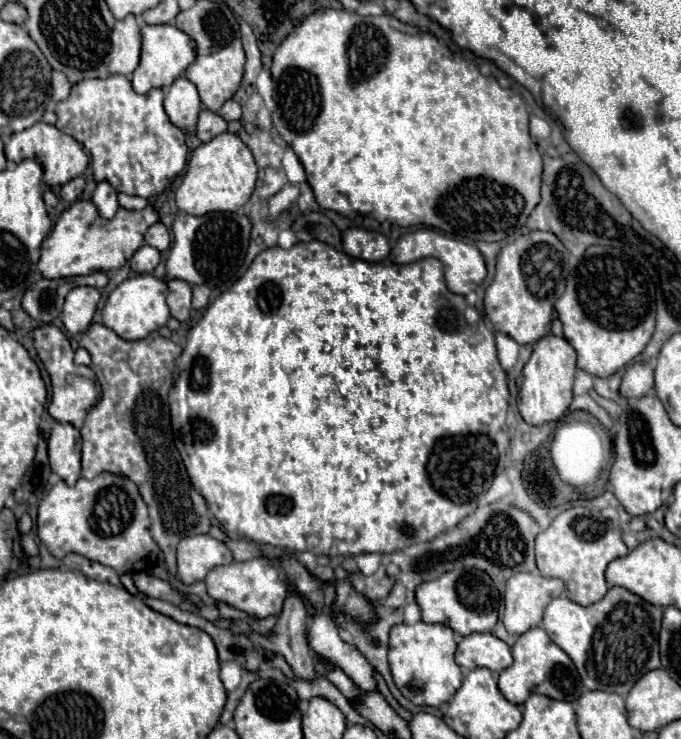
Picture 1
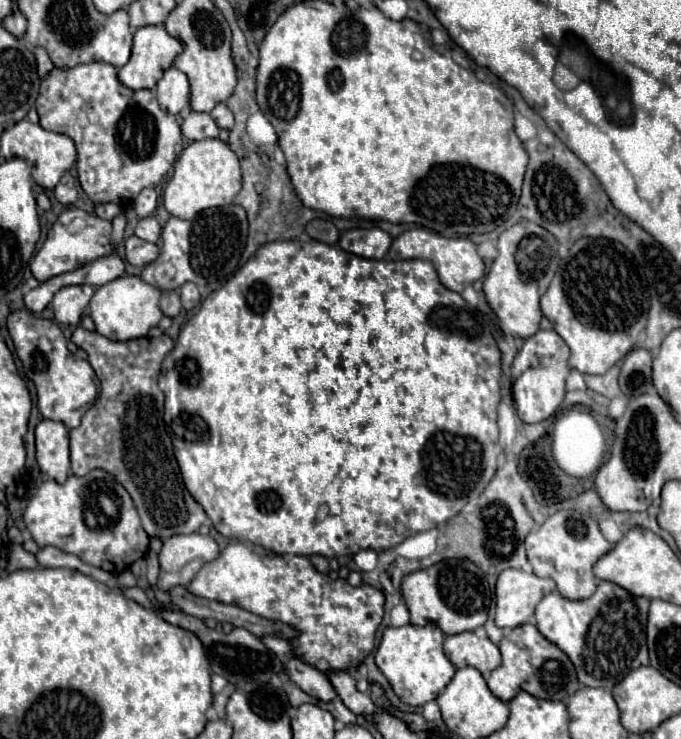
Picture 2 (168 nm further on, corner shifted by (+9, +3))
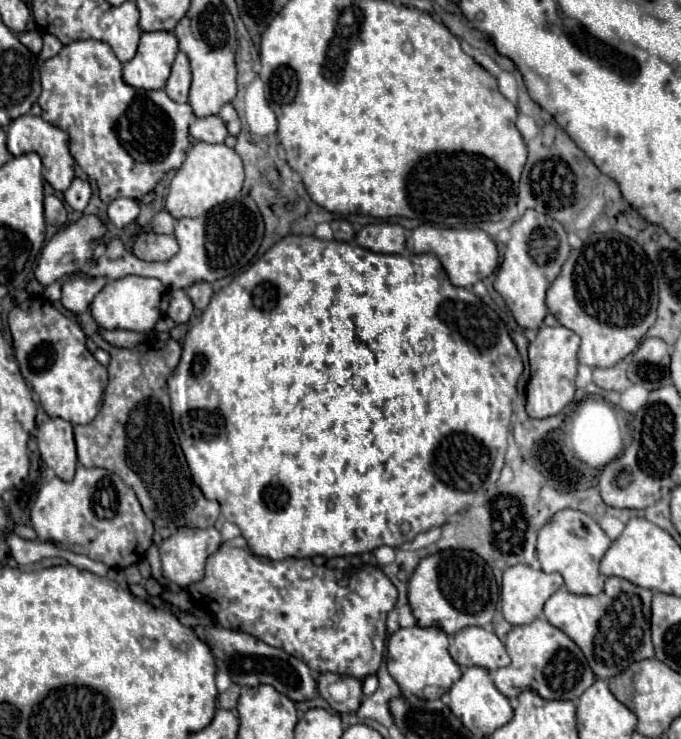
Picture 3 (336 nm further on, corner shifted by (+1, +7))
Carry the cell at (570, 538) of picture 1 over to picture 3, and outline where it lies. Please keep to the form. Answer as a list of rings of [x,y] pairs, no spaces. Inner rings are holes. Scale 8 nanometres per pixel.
[[[563,509],[551,517],[551,521],[539,531],[537,557],[545,573],[561,573],[565,587],[577,595],[599,595],[603,591],[605,577],[599,573],[599,561],[609,549],[611,539],[599,527],[593,515],[577,509]]]

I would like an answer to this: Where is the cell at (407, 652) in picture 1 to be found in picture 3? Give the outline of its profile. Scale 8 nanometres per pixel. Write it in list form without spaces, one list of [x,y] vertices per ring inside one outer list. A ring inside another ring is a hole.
[[[415,625],[395,631],[387,643],[387,669],[403,691],[411,691],[421,699],[441,699],[461,677],[461,667],[449,655],[449,635],[439,627]]]

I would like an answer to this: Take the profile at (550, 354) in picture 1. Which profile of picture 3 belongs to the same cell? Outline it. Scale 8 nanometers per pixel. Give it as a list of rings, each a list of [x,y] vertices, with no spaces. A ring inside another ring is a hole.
[[[563,325],[541,327],[535,341],[529,343],[531,379],[527,383],[527,413],[533,419],[545,419],[557,415],[573,401],[575,375],[577,375],[577,349],[579,337]]]

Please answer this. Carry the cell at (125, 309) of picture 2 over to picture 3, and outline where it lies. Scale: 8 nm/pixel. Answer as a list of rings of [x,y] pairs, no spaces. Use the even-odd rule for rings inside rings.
[[[127,275],[123,279],[107,281],[107,285],[99,291],[99,295],[91,303],[93,319],[103,329],[127,329],[137,333],[149,333],[159,317],[167,313],[169,305],[169,289],[159,279]]]

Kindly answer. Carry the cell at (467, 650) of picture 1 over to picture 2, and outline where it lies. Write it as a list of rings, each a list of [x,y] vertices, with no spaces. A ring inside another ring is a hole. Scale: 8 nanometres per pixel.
[[[463,631],[457,635],[445,637],[445,655],[457,667],[475,667],[485,677],[501,665],[501,653],[495,643],[487,637],[477,637],[473,631]]]

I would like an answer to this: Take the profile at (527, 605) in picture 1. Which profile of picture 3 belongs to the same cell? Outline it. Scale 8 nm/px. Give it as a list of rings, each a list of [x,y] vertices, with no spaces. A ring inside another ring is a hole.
[[[527,565],[509,567],[503,573],[501,607],[511,625],[525,625],[541,617],[545,601],[563,587],[559,573],[535,571]]]

